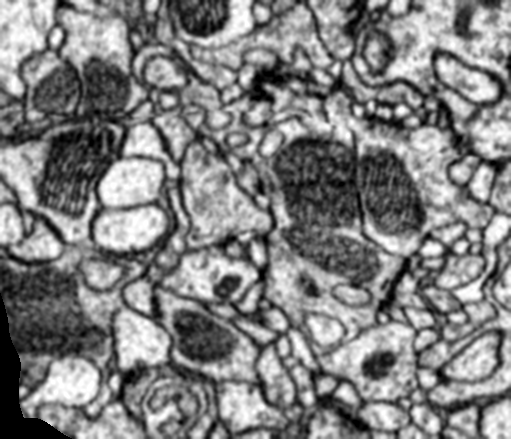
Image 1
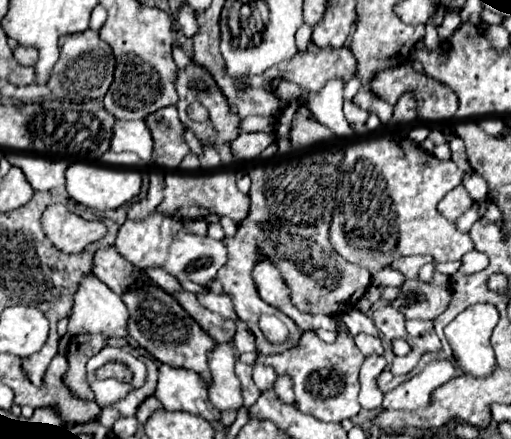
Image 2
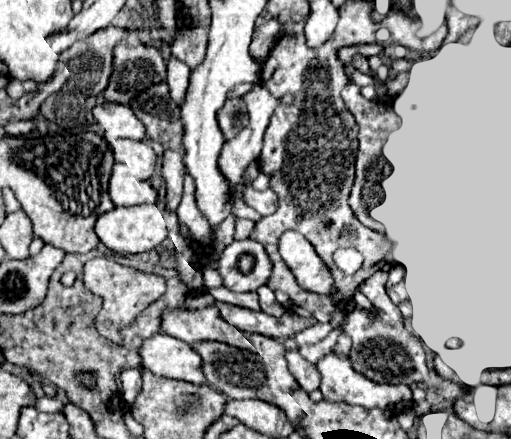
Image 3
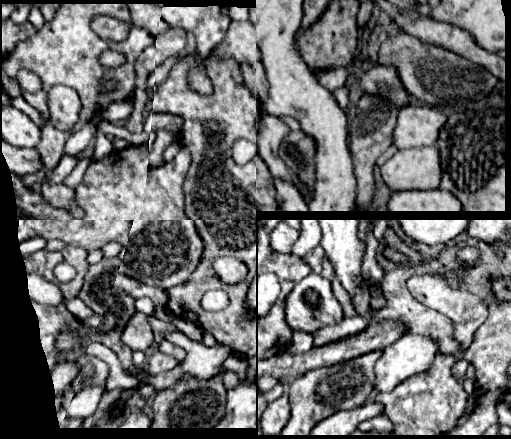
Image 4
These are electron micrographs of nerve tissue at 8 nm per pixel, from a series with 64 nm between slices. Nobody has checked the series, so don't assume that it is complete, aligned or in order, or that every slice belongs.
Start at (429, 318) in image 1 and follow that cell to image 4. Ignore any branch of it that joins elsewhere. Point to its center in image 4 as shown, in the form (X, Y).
(157, 363)

